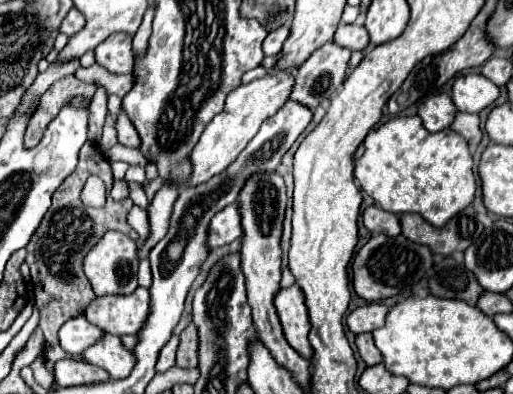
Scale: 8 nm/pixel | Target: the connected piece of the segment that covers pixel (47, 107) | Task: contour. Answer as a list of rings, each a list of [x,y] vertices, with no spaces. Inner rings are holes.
[[[67,76],[67,78],[59,80],[57,84],[53,84],[43,94],[37,112],[29,120],[29,126],[27,126],[27,132],[25,132],[25,148],[33,148],[33,146],[39,144],[39,140],[41,140],[45,128],[49,126],[51,118],[55,118],[59,114],[59,110],[63,108],[65,102],[73,100],[75,96],[83,96],[85,100],[91,100],[95,90],[97,90],[97,86],[83,84],[75,76]]]

